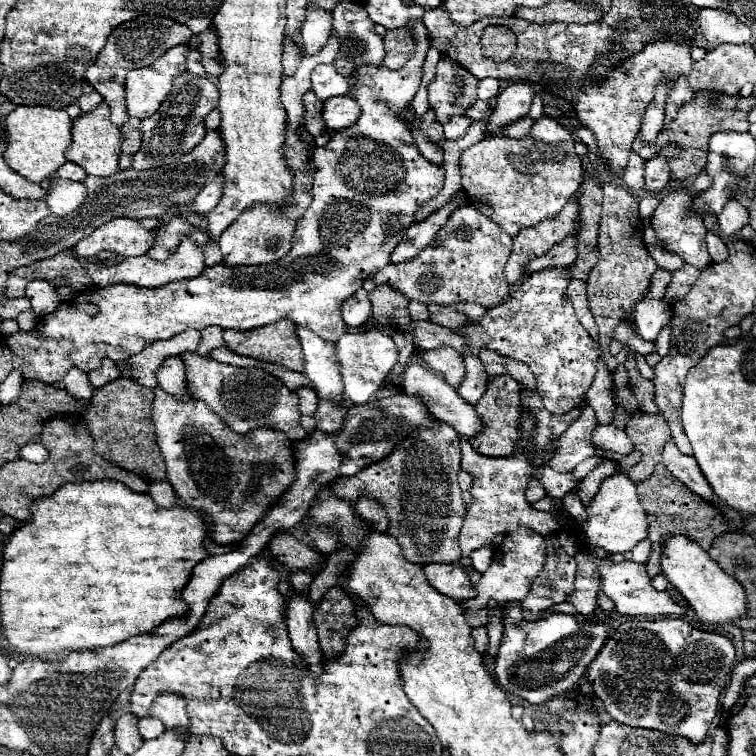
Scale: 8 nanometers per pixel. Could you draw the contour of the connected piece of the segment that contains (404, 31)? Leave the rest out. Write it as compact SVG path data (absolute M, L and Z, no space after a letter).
M401 26L387 30L385 38L385 66L391 70L403 68L403 64L415 54L415 36L413 36L413 26Z

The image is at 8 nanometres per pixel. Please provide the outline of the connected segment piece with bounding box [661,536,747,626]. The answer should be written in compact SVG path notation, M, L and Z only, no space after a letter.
M669 536L663 540L663 556L661 556L661 572L669 580L669 584L685 598L697 618L705 624L733 624L747 616L747 594L743 586L733 578L721 572L721 568L709 560L707 552L697 546L687 536Z

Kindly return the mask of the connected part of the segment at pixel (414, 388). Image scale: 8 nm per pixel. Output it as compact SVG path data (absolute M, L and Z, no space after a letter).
M411 364L409 368L405 368L403 380L401 380L401 388L403 388L405 394L415 394L415 396L419 396L419 398L427 404L429 412L431 412L433 416L437 416L437 420L449 424L449 426L459 434L459 438L471 440L471 438L475 438L475 432L479 432L479 414L475 412L475 408L473 408L469 402L465 402L465 400L457 394L457 390L451 388L441 376L433 374L433 372L427 370L425 366L421 366L421 364Z

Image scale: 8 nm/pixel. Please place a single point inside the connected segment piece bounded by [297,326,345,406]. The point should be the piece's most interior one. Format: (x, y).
(321, 367)

